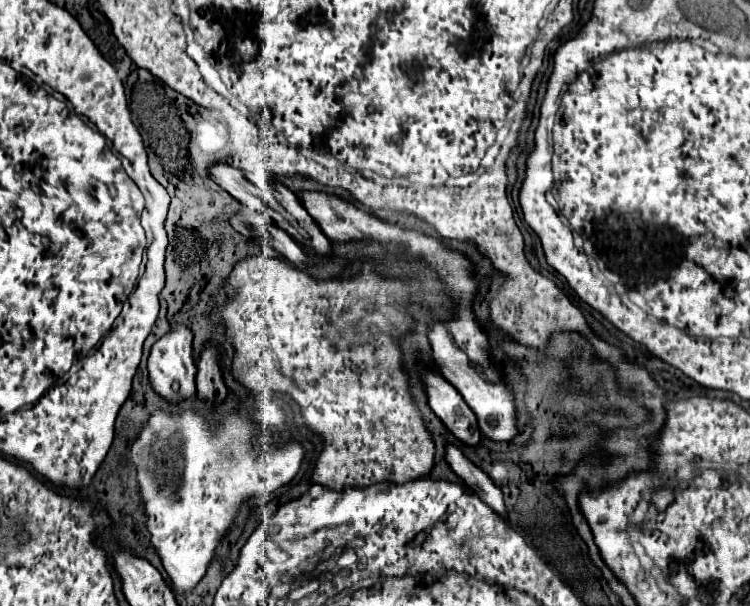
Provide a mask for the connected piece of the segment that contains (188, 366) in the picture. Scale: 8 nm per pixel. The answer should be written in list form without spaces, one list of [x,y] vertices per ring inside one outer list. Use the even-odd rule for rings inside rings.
[[[175,326],[169,334],[159,338],[151,348],[151,356],[149,356],[149,364],[147,364],[149,382],[151,382],[153,390],[161,398],[165,398],[169,404],[183,402],[195,394],[197,366],[193,362],[191,340],[193,340],[193,334],[187,330],[187,326]]]

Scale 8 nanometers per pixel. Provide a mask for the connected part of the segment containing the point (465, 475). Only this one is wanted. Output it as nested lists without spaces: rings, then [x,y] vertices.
[[[449,446],[447,448],[447,454],[445,454],[445,460],[447,464],[453,468],[453,472],[465,480],[465,484],[491,508],[495,510],[505,522],[507,522],[507,508],[505,508],[505,502],[503,502],[503,494],[501,490],[491,482],[491,478],[479,470],[473,462],[469,462],[463,452],[455,446]]]

